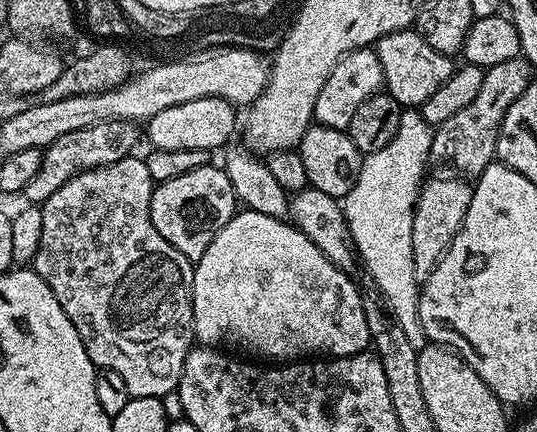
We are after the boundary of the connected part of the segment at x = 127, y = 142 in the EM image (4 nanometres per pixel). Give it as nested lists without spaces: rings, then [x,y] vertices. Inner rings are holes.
[[[112,119],[91,125],[87,129],[75,129],[75,133],[63,133],[52,145],[41,152],[41,164],[35,177],[27,181],[23,195],[30,199],[34,205],[40,205],[59,189],[71,177],[84,171],[90,171],[103,165],[111,165],[115,161],[132,156],[133,146],[137,143],[136,122],[127,119]]]

